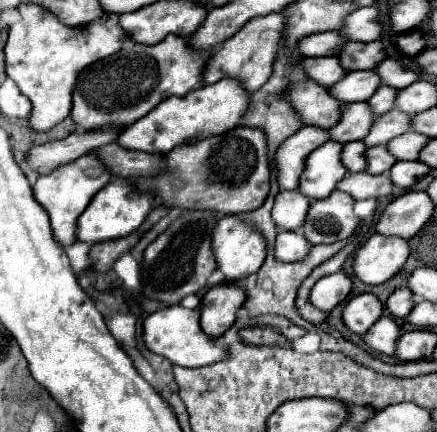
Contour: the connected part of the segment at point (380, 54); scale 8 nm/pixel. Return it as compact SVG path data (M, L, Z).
M346 42L340 52L340 62L346 70L372 70L384 60L386 50L382 42Z

